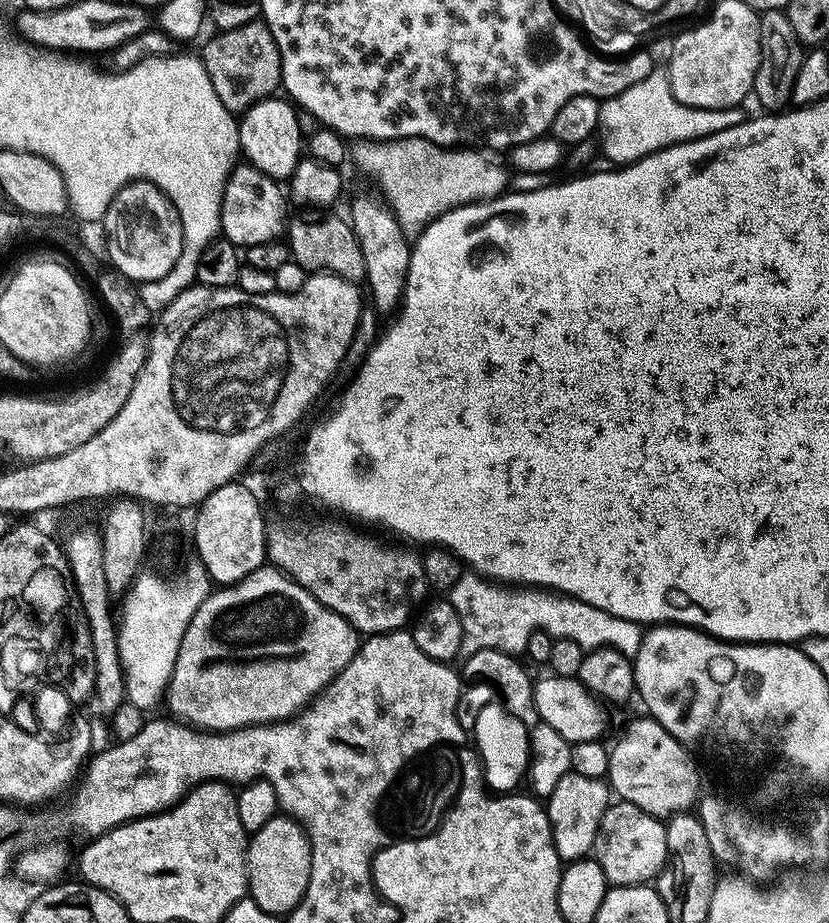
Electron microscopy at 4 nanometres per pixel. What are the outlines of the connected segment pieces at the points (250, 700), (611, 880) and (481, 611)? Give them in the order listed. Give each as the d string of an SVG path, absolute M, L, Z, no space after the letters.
M265 566L254 570L246 578L242 578L236 584L217 587L198 606L197 612L190 618L186 632L182 636L181 646L178 647L177 661L174 662L174 674L168 684L166 693L166 705L173 717L183 718L190 724L204 730L216 732L231 732L233 728L251 728L253 724L267 724L279 722L291 717L297 710L303 709L334 677L354 658L354 654L360 649L362 643L361 633L350 627L342 617L334 614L322 602L318 602L302 586L298 586L289 576L285 576L275 566Z
M623 802L609 803L592 847L594 858L602 866L609 885L647 885L655 881L668 863L666 824L659 816L646 814L638 806Z
M480 574L471 575L458 577L450 594L450 601L461 619L461 653L493 648L520 654L527 649L530 634L539 630L553 638L570 638L585 650L607 646L617 648L629 658L638 654L642 628L633 620L606 614L606 610L598 610L598 606L590 606L573 596L541 590L536 586L505 586Z

